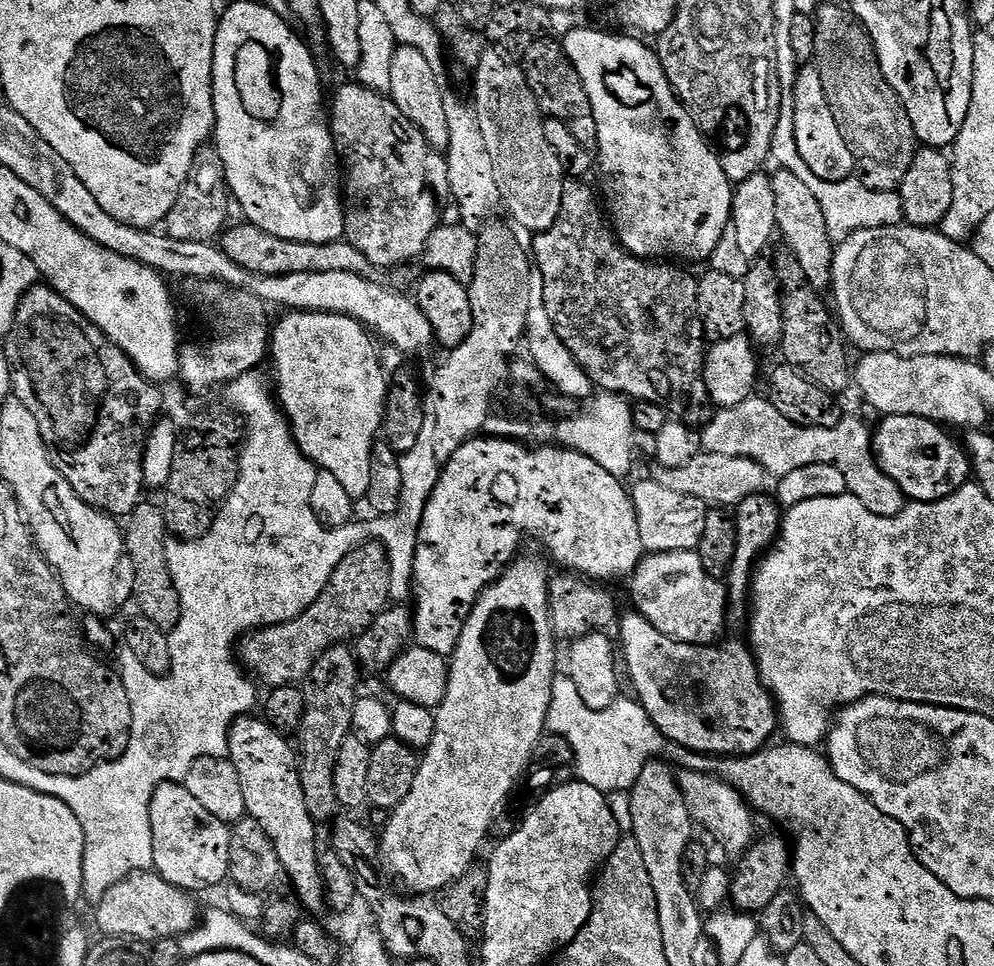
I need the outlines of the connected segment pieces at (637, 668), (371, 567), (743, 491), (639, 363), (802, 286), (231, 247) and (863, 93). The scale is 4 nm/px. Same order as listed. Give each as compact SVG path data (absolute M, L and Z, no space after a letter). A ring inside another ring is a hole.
M631 614L620 624L620 636L624 639L622 656L627 660L633 685L640 692L639 703L662 735L671 743L689 748L691 752L715 754L721 758L733 754L751 754L769 743L772 731L778 728L778 712L773 697L759 677L755 657L744 643L736 642L717 646L680 644L662 635L639 614Z
M377 542L361 544L359 548L346 554L346 558L342 558L330 582L324 587L324 593L302 614L298 614L298 618L271 624L269 628L261 628L243 637L243 663L246 668L248 663L247 671L261 685L268 684L269 689L295 685L307 677L316 657L323 656L330 648L348 642L344 640L351 641L358 637L389 604L388 553Z
M701 451L677 468L660 470L660 473L655 473L654 479L670 490L702 499L708 506L714 504L738 506L746 498L763 493L764 483L769 483L770 477L762 465L748 458L730 458L722 454Z
M588 187L585 192L580 192L580 188L564 188L562 202L560 203L560 212L564 215L564 220L554 222L556 232L552 232L552 236L545 236L544 234L544 240L536 240L540 244L540 256L536 260L552 260L552 264L556 264L556 268L548 268L548 264L544 264L544 269L538 273L538 276L540 280L544 280L542 293L546 310L549 311L557 334L560 335L562 342L572 352L573 358L588 373L593 385L605 393L623 394L636 402L649 400L663 406L672 414L684 414L680 412L688 412L691 408L700 408L703 404L707 405L709 403L708 387L704 381L706 337L704 335L704 326L700 322L700 313L696 307L697 277L695 275L693 277L687 276L680 268L671 268L668 265L671 263L653 262L651 259L633 256L625 252L623 246L610 231L605 217L603 215L601 215L602 217L599 216L599 212L602 212L601 205L599 208L592 201L593 198L594 192L591 187ZM544 248L556 248L556 252L552 252L552 256L548 256L548 252L544 252Z
M795 255L780 256L774 260L780 282L781 314L784 317L784 336L779 347L789 367L801 370L808 379L830 394L844 391L850 386L850 360L840 336L832 332L832 316L819 300Z
M247 222L231 225L220 238L220 247L234 262L248 272L260 276L285 276L300 273L354 273L365 278L371 277L374 266L360 250L347 240L332 243L298 243L280 239L276 235L255 227Z
M824 4L816 12L815 71L822 78L824 93L842 130L842 138L852 140L856 152L864 156L863 164L858 167L864 174L862 183L879 192L891 192L888 184L899 189L906 170L910 170L918 141L900 101L883 78L868 31L840 4Z

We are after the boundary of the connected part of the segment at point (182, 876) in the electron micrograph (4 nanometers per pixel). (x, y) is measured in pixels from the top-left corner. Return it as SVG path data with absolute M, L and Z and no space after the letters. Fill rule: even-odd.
M183 783L160 784L154 790L150 802L150 826L152 827L152 868L176 888L196 894L199 888L212 888L229 879L230 828L219 821L193 797Z

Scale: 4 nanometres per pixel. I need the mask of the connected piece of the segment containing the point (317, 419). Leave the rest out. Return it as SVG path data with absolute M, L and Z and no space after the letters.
M292 310L277 324L275 321L270 332L270 364L272 360L276 367L274 392L279 407L290 421L297 448L319 471L334 474L334 478L342 482L346 494L354 498L364 498L368 494L372 445L377 443L385 421L385 404L390 389L389 381L384 381L384 368L371 339L369 329L360 321L333 312Z

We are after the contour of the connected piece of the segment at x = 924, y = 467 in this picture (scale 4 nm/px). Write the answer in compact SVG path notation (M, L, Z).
M885 416L879 421L880 429L874 432L874 451L880 469L904 492L912 502L941 500L954 494L970 480L970 461L967 451L947 436L945 429L935 420L917 416Z

